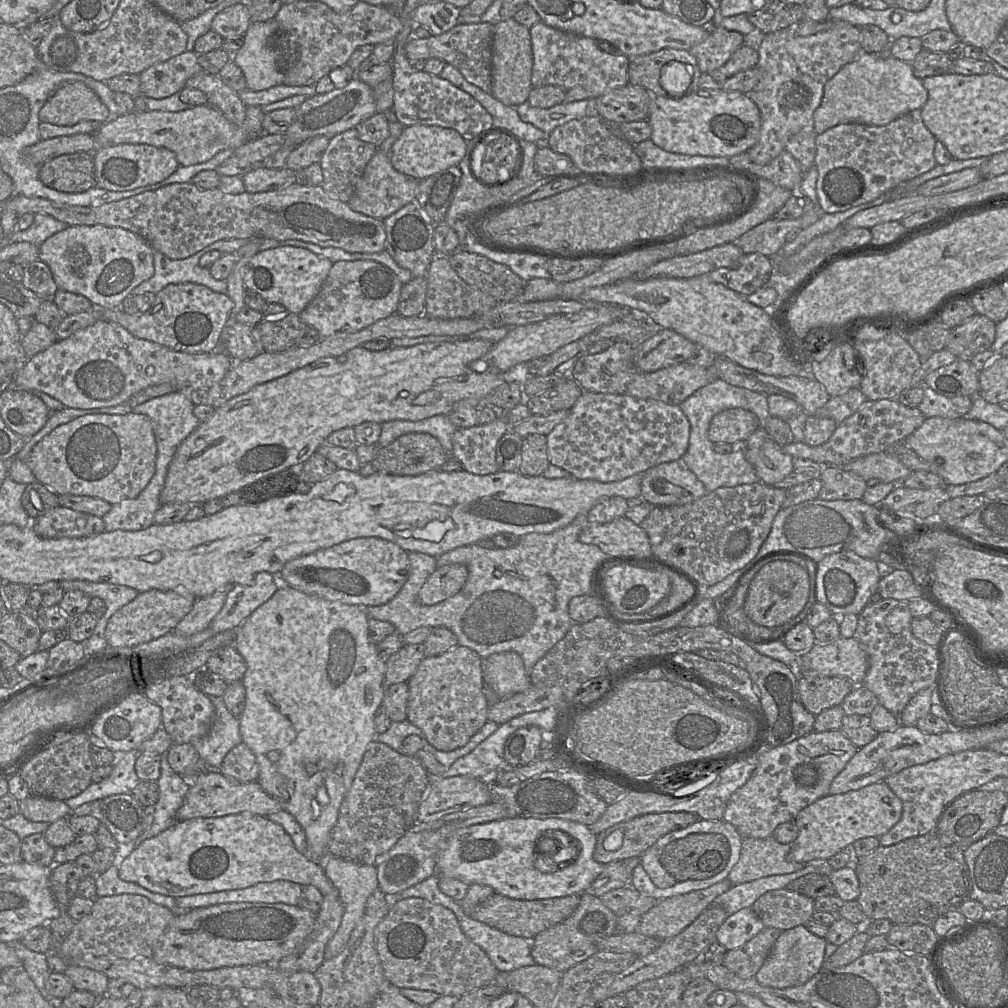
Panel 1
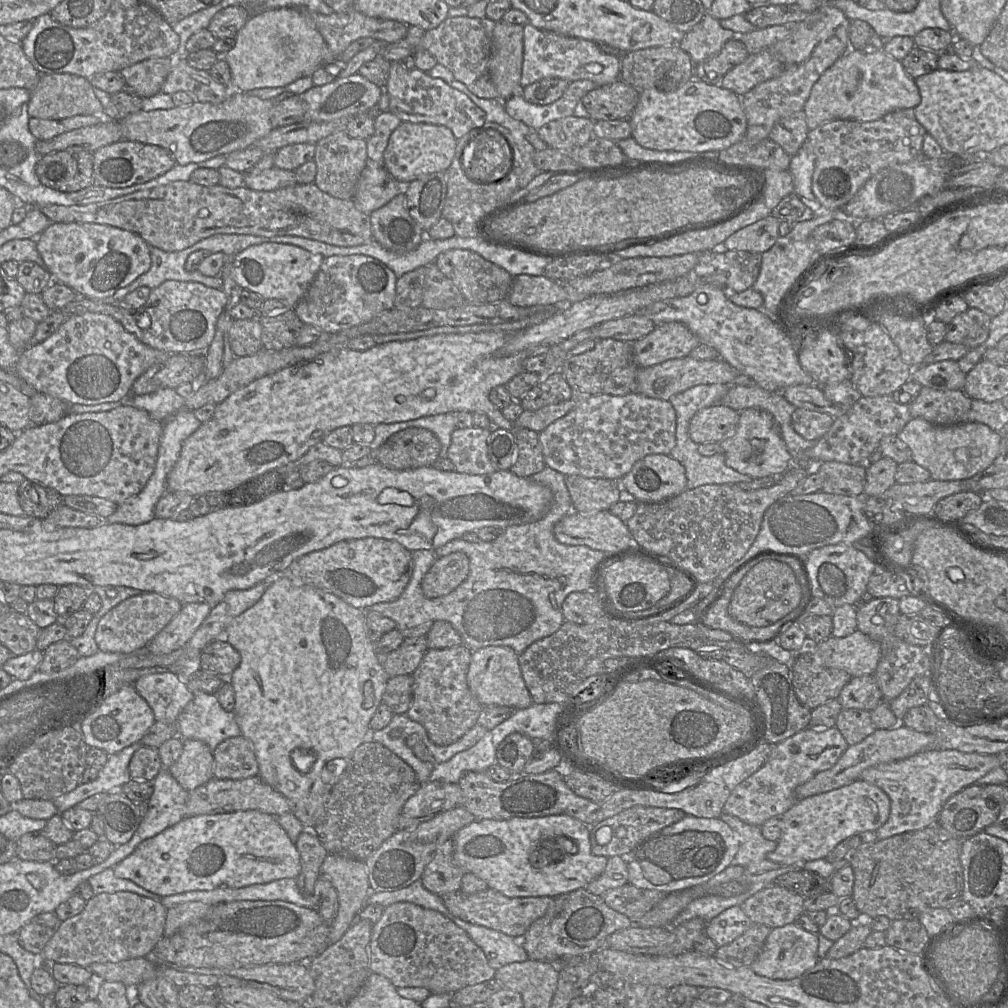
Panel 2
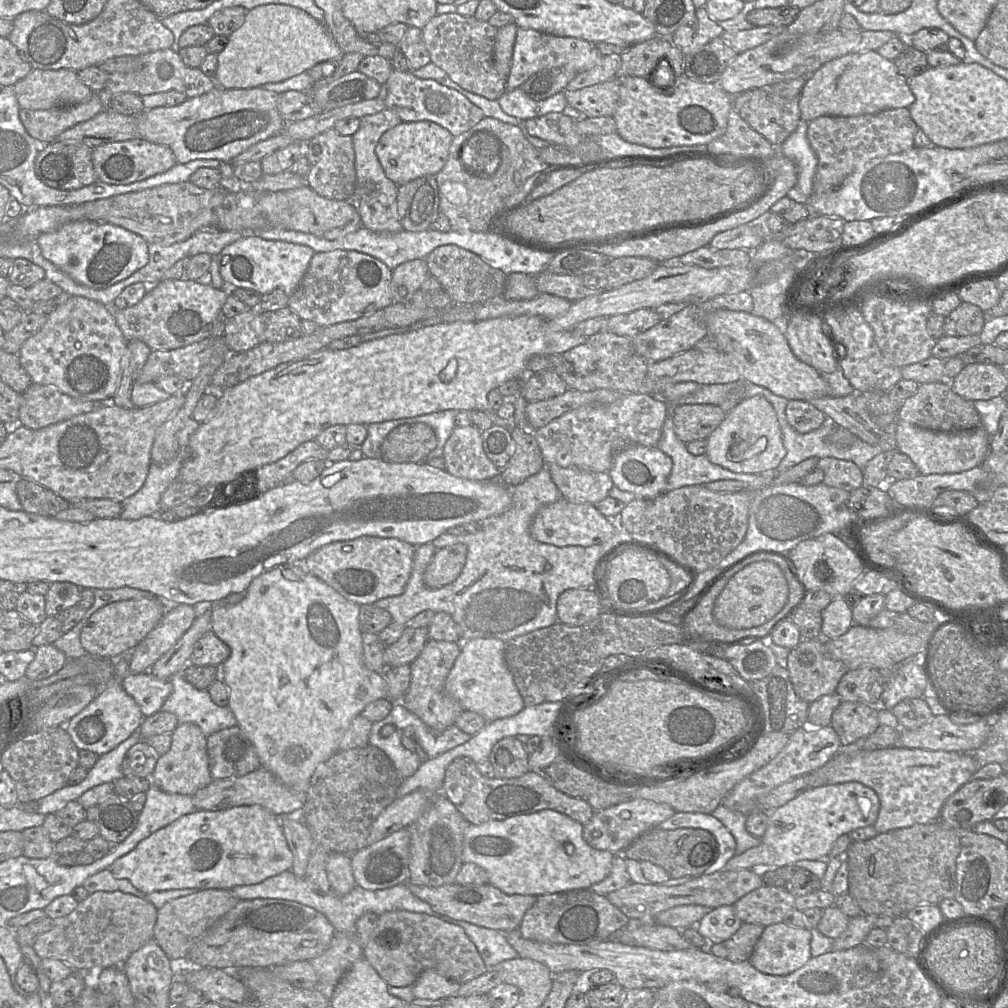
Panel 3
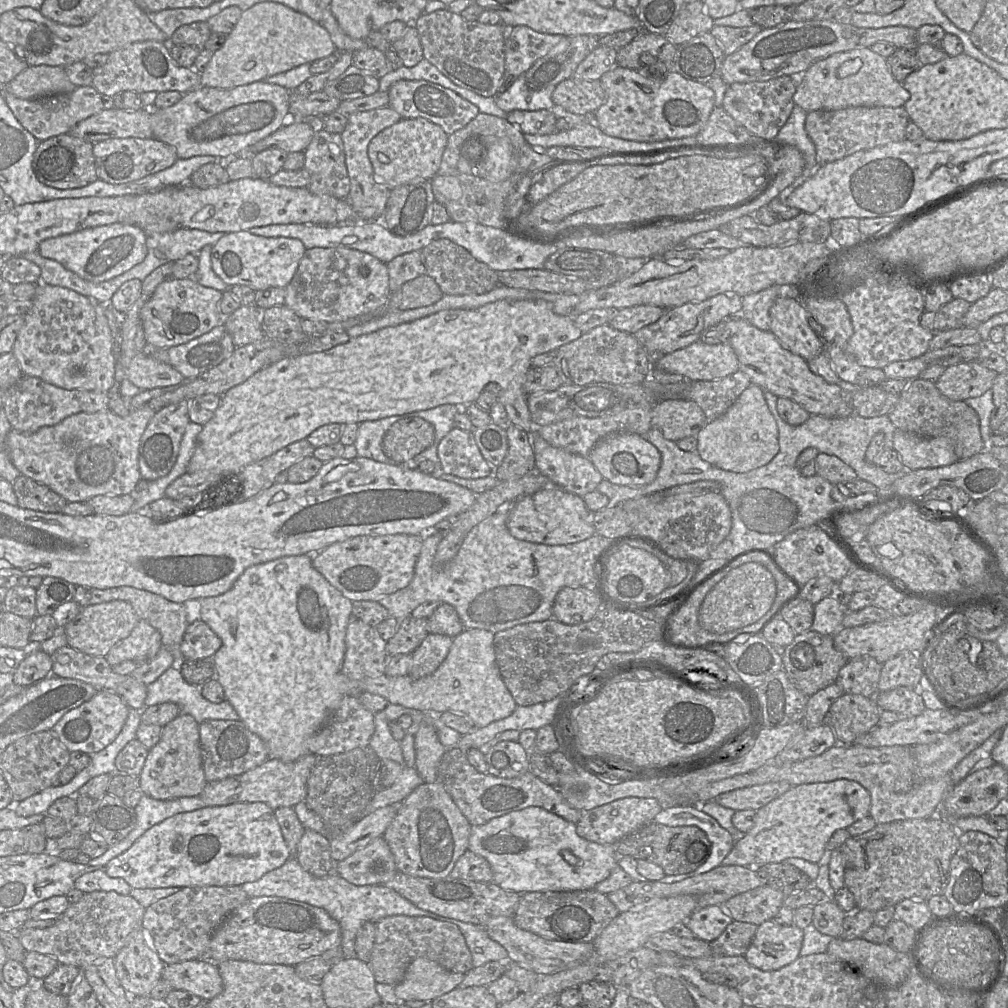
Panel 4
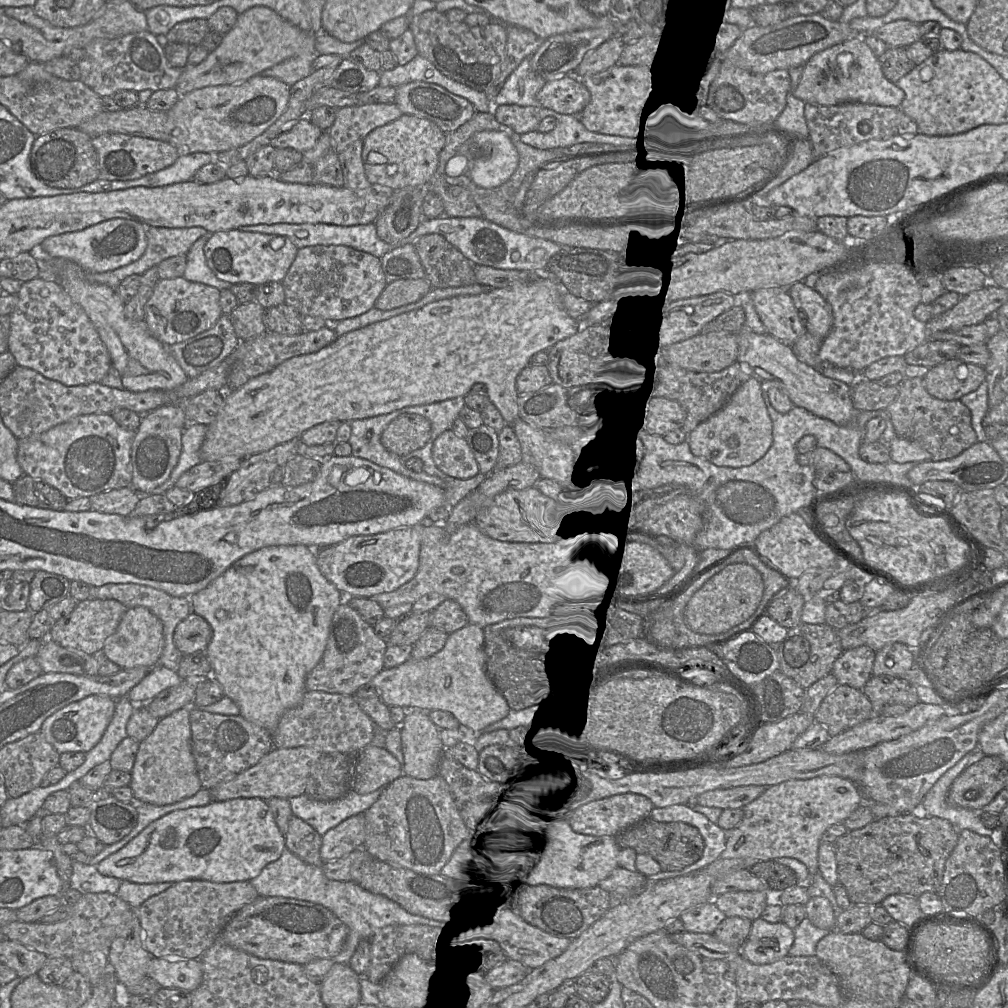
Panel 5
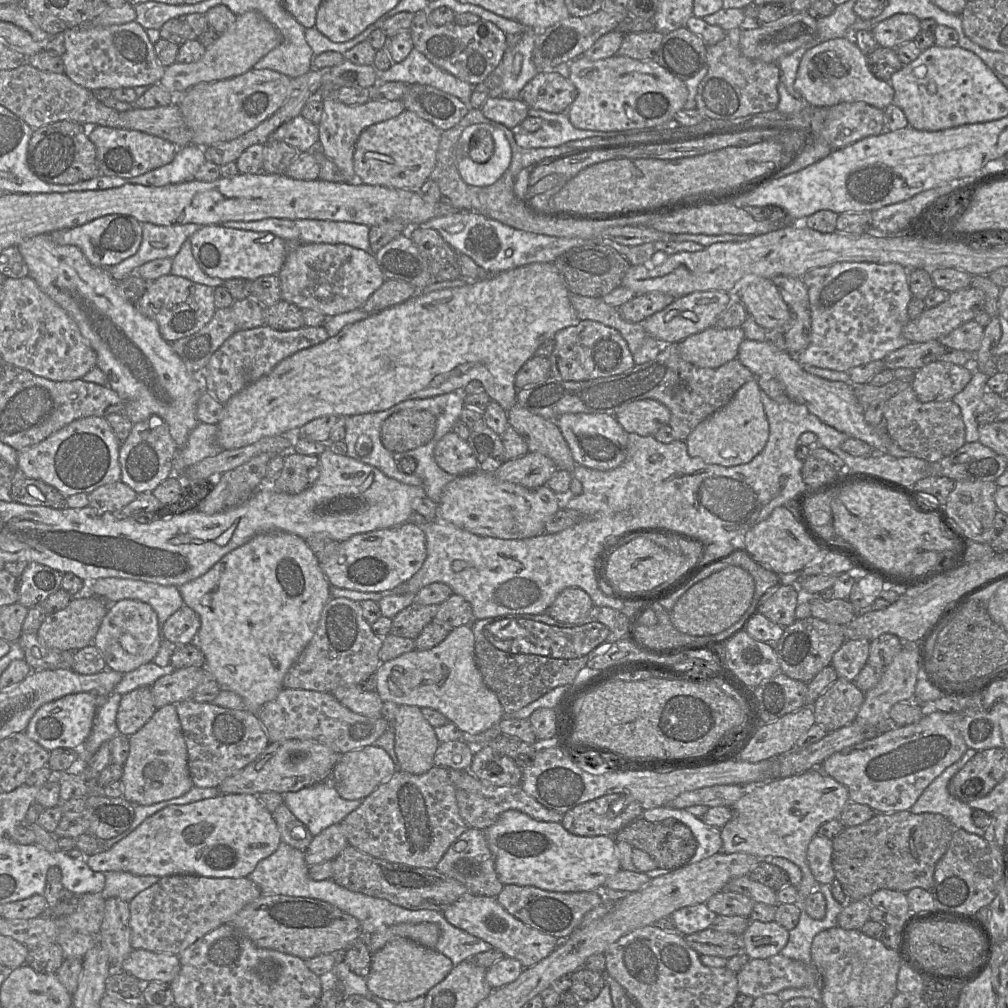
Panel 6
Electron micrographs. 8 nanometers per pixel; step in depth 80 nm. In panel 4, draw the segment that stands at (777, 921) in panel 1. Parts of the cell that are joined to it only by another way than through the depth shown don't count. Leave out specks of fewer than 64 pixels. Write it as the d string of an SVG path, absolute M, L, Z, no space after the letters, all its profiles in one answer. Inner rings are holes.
M761 886L738 894L720 906L733 920L760 925L772 920L784 906L782 891Z

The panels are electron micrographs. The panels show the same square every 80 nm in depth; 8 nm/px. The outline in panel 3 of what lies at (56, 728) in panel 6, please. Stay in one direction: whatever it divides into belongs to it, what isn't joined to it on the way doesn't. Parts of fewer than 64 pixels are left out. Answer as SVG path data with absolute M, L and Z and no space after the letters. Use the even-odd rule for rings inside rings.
M116 677L101 688L95 699L65 725L79 750L89 750L98 756L103 755L126 740L143 722L143 714L136 701L126 693L121 680Z

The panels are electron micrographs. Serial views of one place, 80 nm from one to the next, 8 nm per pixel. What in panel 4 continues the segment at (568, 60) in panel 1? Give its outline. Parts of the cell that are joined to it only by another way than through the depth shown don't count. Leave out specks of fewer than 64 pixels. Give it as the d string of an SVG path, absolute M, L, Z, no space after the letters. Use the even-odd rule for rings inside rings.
M505 26L505 70L499 93L506 91L514 81L544 57L564 35L545 34L527 26Z

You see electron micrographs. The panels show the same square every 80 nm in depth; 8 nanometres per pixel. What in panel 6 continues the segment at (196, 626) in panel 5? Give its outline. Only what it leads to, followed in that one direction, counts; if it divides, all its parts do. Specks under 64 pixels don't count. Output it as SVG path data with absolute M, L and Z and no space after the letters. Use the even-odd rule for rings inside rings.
M187 605L174 612L162 625L161 635L174 645L194 642L201 621L199 615Z

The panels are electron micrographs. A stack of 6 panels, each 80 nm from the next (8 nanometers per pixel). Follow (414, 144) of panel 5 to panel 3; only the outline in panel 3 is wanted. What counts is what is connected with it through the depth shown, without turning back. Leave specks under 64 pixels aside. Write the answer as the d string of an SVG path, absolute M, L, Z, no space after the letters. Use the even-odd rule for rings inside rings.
M430 121L404 122L386 131L375 148L385 176L396 185L402 185L427 175L435 176L445 165L453 135Z

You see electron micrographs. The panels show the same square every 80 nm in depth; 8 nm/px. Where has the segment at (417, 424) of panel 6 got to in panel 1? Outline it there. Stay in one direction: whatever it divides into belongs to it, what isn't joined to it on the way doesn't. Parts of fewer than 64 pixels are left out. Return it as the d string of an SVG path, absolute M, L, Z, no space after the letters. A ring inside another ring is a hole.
M428 433L403 434L379 449L371 461L377 473L416 476L440 470L448 455L441 443Z

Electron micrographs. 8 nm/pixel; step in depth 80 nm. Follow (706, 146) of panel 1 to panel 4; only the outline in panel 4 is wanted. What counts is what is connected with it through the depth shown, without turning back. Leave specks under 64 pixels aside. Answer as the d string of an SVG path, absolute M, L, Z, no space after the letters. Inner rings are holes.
M615 66L600 78L600 82L606 92L606 102L594 112L594 123L611 137L638 142L659 142L695 136L703 129L714 108L715 94L709 86L688 80L676 72L654 76Z

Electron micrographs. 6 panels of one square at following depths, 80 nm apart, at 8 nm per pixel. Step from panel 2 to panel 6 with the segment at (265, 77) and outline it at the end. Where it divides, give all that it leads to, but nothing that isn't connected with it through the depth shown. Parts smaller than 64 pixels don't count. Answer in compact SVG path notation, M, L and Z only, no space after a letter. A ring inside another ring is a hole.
M247 11L236 16L235 22L218 39L206 48L203 57L193 63L175 62L165 67L159 85L170 91L175 98L199 83L226 80L253 69L262 57L279 45L278 30L258 11Z

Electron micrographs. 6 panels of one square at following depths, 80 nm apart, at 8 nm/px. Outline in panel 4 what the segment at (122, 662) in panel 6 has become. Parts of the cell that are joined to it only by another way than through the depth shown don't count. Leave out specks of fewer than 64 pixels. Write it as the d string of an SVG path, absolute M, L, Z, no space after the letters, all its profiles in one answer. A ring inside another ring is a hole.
M140 619L131 633L112 646L106 660L111 666L124 661L145 662L153 659L162 648L161 634L147 620Z

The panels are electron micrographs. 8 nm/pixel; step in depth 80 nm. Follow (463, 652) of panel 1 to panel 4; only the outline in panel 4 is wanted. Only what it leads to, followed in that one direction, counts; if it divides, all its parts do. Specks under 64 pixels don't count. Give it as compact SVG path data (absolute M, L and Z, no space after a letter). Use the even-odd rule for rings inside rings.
M428 633L411 653L412 663L408 675L419 679L434 673L447 657L452 641L450 636Z

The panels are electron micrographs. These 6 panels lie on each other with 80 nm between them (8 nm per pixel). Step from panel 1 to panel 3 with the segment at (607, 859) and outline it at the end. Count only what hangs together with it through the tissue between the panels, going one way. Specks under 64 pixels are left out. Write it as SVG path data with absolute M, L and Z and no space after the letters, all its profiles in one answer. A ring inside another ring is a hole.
M636 798L595 811L591 820L583 825L583 838L593 848L622 854L623 850L639 835L675 814L668 804Z

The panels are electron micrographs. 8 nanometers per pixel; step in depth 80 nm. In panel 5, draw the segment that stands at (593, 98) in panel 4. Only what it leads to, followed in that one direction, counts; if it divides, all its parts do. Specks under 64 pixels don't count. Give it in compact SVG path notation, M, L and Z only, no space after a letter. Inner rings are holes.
M574 75L546 82L537 94L538 106L570 115L579 115L590 98L586 86Z

